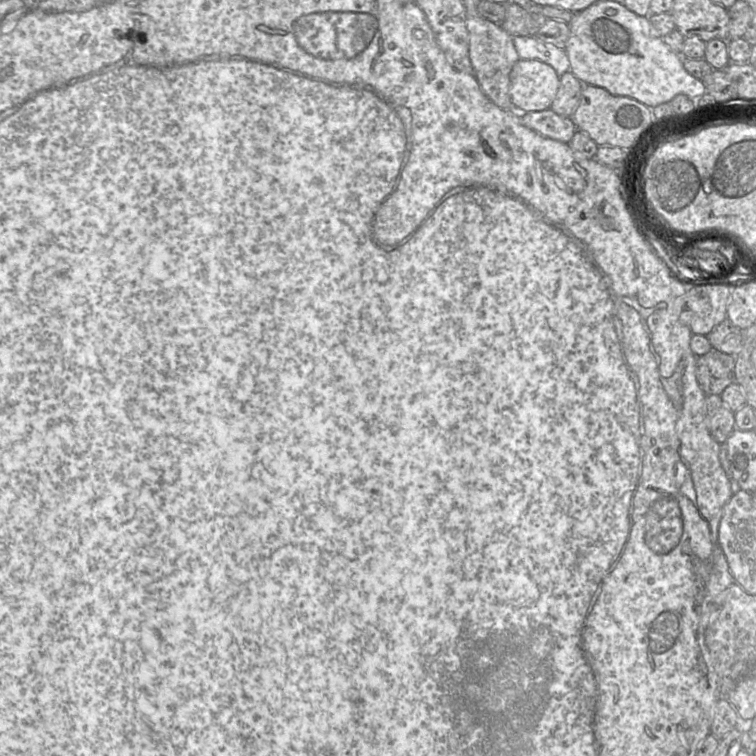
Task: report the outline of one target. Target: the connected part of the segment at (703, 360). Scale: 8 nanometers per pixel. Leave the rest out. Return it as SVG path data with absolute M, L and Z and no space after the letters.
M711 348L696 358L696 379L708 395L721 395L724 389L735 382L735 355Z

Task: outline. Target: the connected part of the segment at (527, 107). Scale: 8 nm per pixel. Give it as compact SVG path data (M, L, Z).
M519 59L510 73L510 97L517 113L551 107L560 84L555 69L537 59Z

